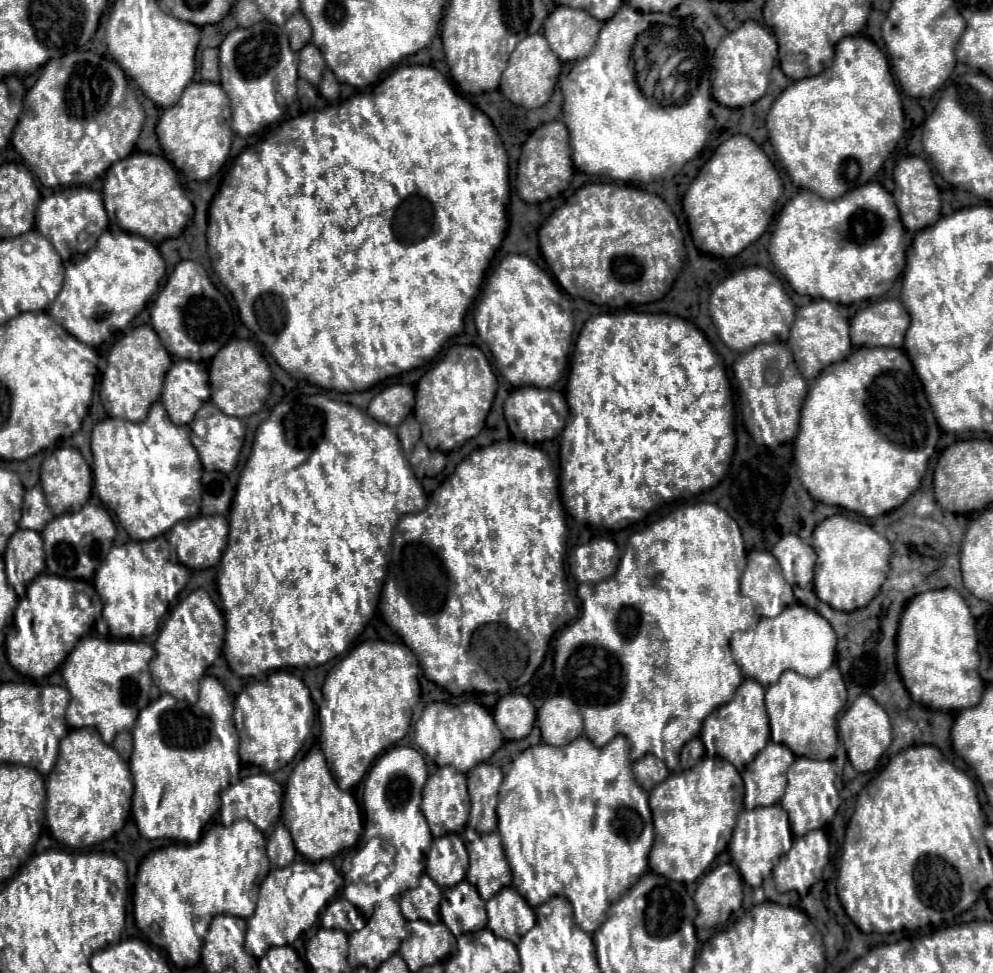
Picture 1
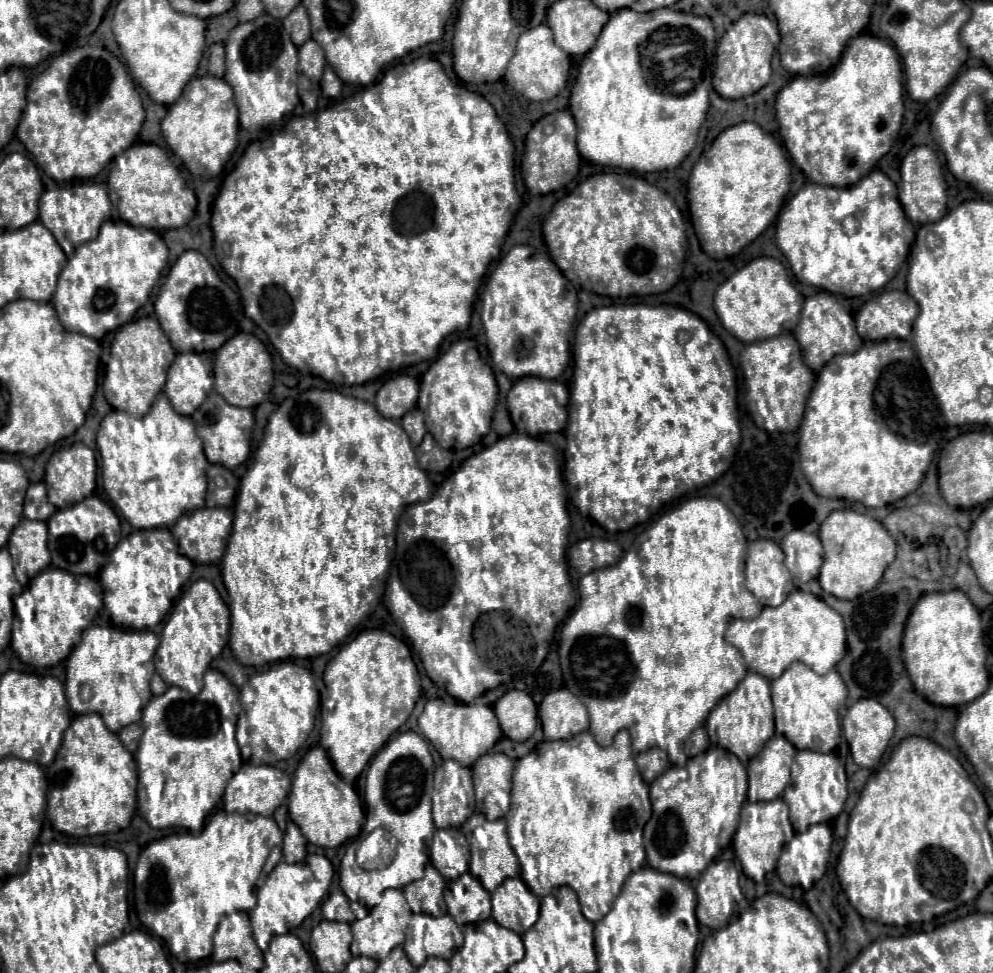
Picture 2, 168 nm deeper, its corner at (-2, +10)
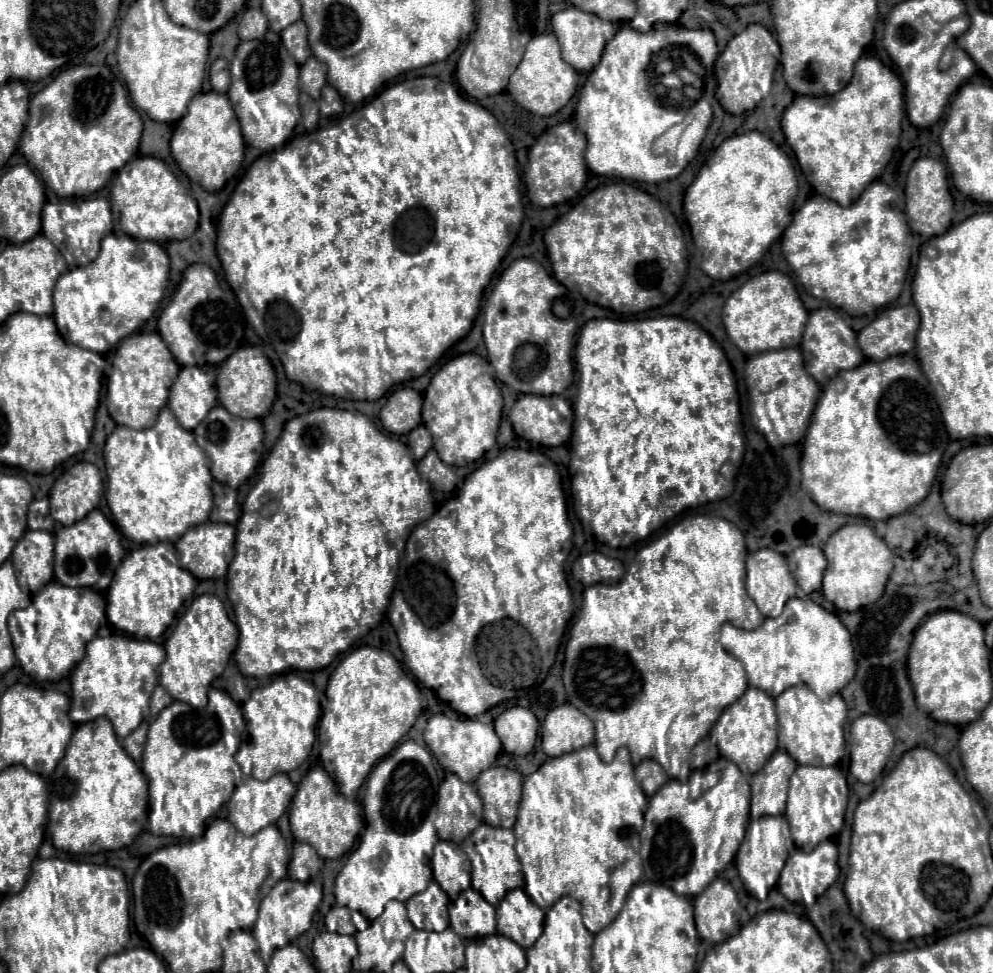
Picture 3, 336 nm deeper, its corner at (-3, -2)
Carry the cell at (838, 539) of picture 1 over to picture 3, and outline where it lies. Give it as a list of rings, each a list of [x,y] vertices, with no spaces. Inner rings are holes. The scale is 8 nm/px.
[[[845,525],[835,531],[823,547],[827,569],[823,577],[823,595],[839,611],[857,611],[871,605],[885,591],[885,583],[893,569],[893,553],[887,543],[867,525]]]

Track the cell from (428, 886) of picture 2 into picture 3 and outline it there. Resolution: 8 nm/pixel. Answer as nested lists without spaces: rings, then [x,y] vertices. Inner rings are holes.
[[[431,881],[425,891],[413,895],[405,905],[409,919],[417,929],[443,931],[449,927],[449,897],[435,881]]]

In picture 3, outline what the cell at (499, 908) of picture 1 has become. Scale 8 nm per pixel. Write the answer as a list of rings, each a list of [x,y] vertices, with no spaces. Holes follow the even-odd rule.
[[[513,889],[497,905],[497,933],[513,939],[523,949],[529,949],[543,933],[545,911],[533,905],[523,889]]]

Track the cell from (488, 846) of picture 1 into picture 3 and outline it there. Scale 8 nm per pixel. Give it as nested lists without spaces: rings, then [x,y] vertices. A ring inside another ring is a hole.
[[[483,823],[479,829],[475,829],[463,841],[463,849],[473,865],[471,887],[477,889],[491,905],[497,905],[509,889],[521,889],[525,885],[525,879],[521,873],[521,863],[519,863],[519,857],[515,853],[515,835],[511,829],[491,827],[491,825]]]

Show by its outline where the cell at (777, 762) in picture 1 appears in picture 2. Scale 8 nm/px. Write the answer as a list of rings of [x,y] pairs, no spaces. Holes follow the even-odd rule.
[[[774,735],[764,749],[748,761],[748,801],[772,801],[782,797],[794,755],[796,747],[786,737]]]

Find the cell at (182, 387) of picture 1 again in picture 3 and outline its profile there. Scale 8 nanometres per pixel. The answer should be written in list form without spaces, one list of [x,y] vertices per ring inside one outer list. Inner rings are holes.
[[[183,367],[171,387],[167,407],[183,429],[193,431],[217,405],[215,367]]]

